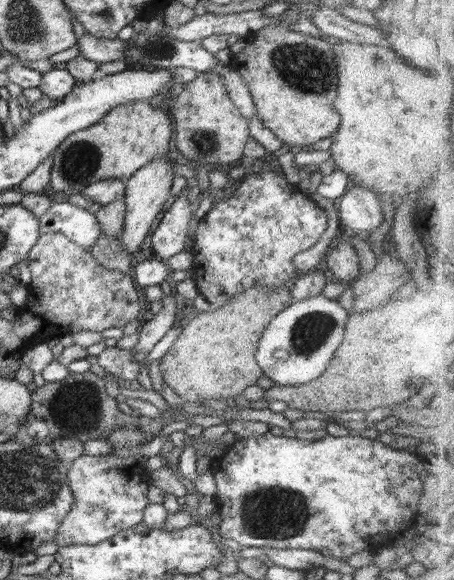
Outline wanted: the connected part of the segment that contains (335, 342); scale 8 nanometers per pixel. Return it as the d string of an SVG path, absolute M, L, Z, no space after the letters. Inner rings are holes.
M323 294L290 303L270 320L258 341L254 356L264 376L283 387L303 385L322 376L346 337L349 315L338 300L330 300ZM278 350L288 352L286 360L274 357Z

